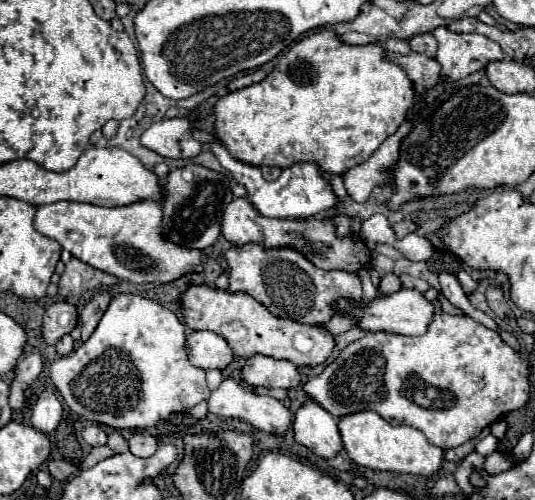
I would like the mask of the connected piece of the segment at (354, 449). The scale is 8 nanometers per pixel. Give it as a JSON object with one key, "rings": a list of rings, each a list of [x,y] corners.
{"rings":[[[358,412],[338,418],[338,428],[342,434],[344,450],[348,456],[364,468],[396,472],[396,474],[418,474],[432,476],[442,468],[444,450],[428,444],[424,434],[412,426],[392,426],[376,412]]]}

